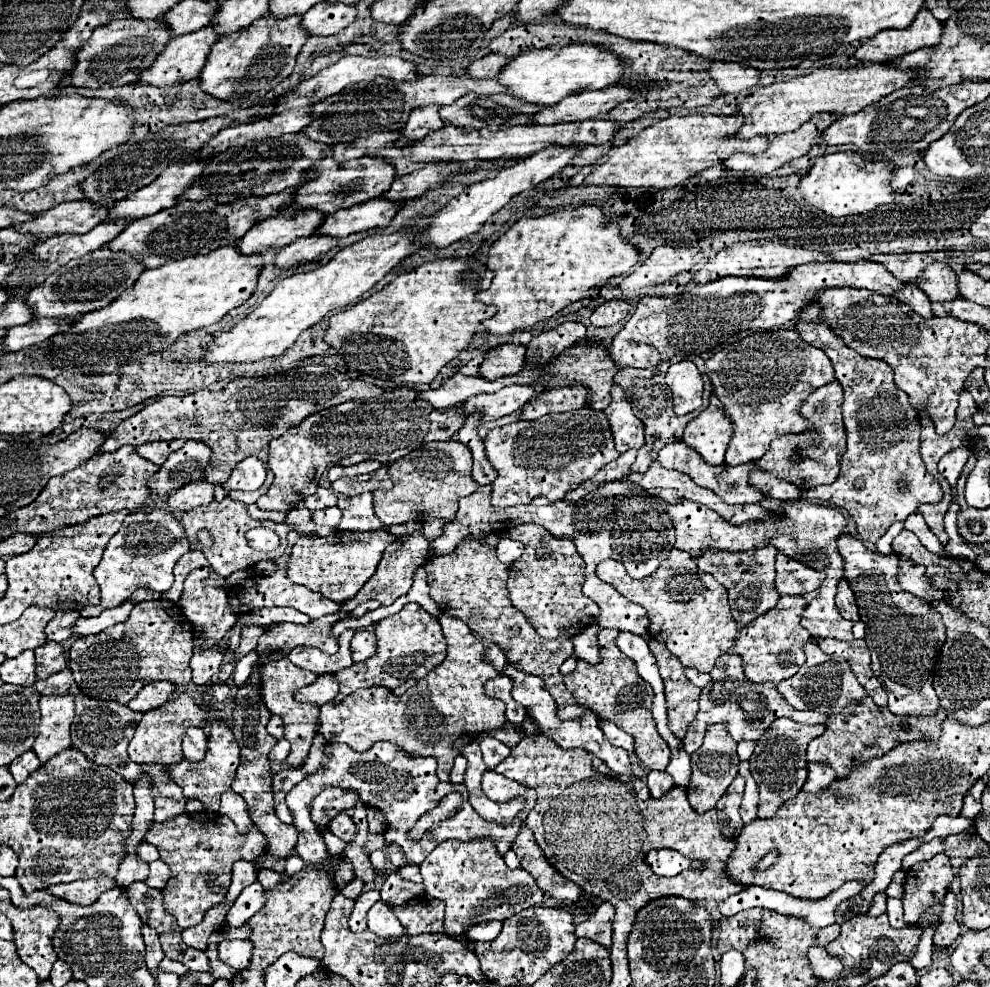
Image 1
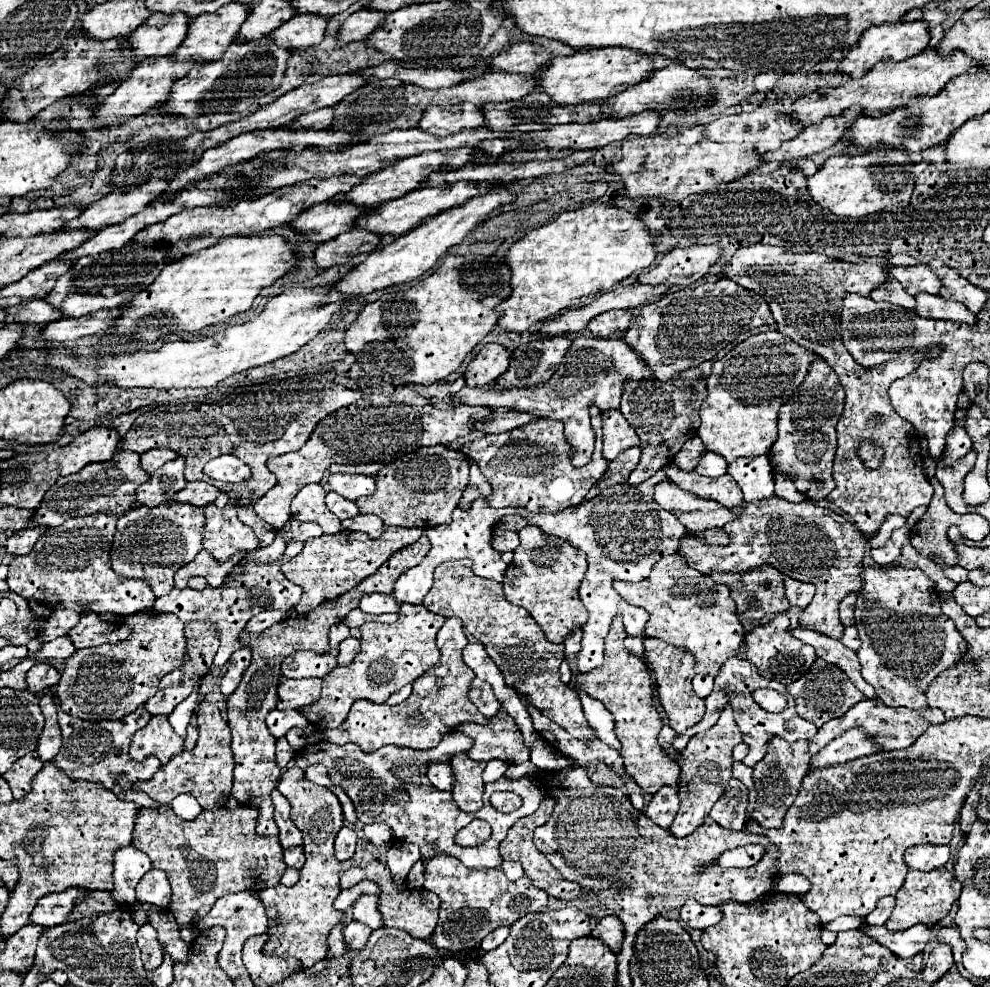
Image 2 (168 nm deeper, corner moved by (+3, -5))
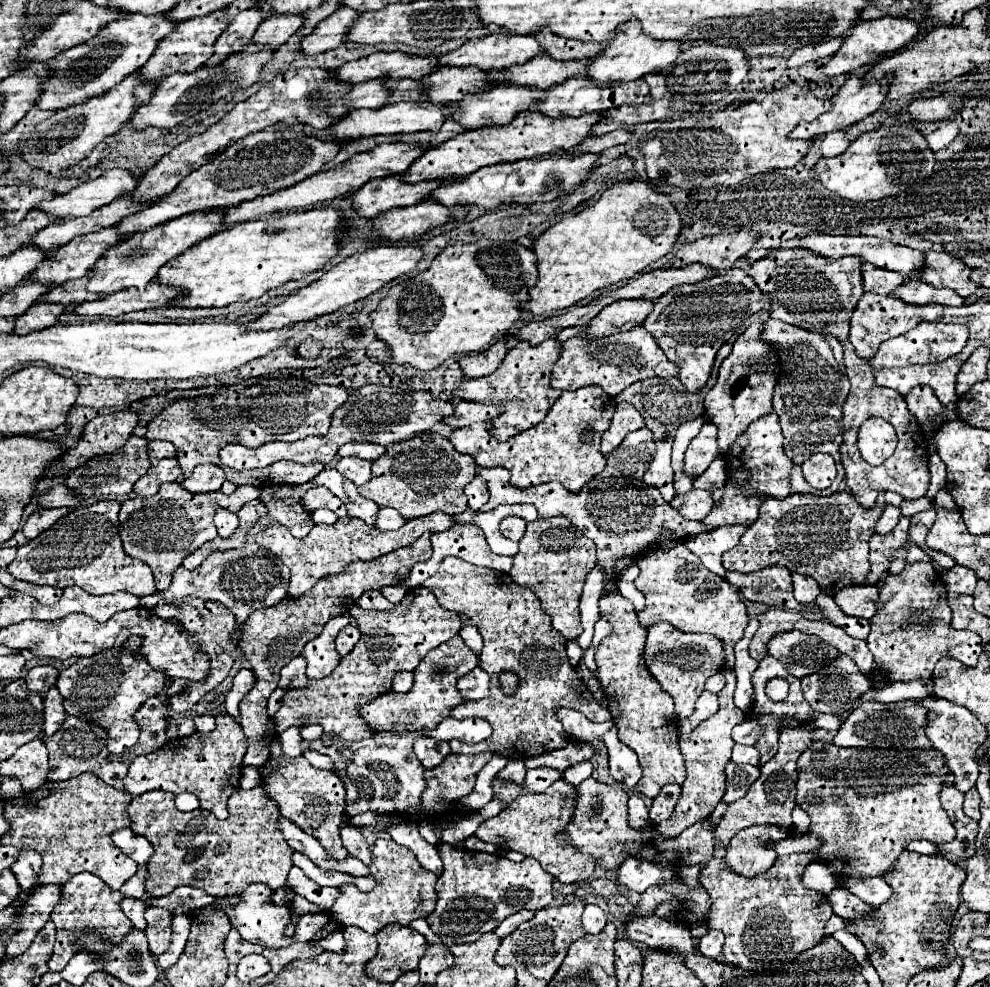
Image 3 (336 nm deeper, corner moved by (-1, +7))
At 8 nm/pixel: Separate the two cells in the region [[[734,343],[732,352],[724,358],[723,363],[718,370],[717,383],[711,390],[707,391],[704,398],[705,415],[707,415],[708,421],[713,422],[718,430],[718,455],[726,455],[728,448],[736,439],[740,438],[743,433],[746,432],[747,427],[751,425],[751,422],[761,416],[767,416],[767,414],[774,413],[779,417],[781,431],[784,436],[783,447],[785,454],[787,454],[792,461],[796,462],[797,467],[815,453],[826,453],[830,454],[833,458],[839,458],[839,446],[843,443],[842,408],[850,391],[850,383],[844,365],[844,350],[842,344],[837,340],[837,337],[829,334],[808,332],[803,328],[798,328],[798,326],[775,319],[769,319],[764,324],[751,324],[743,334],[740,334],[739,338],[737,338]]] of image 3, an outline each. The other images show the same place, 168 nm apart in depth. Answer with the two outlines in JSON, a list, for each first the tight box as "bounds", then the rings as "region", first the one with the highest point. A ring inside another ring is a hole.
[{"bounds":[762,319,850,467],"region":[[[775,319],[763,324],[762,339],[776,346],[780,355],[780,375],[772,404],[784,436],[785,454],[797,467],[815,453],[839,458],[839,446],[843,443],[842,408],[850,391],[842,344],[836,336],[808,332]]]},{"bounds":[704,324,780,455],"region":[[[751,324],[739,338],[735,340],[732,346],[732,352],[724,358],[721,367],[718,370],[717,383],[707,391],[704,398],[705,415],[710,422],[715,424],[718,430],[717,443],[718,455],[726,455],[728,448],[746,432],[751,422],[761,416],[774,413],[773,409],[773,391],[777,386],[777,380],[780,375],[780,355],[776,346],[768,345],[762,339],[763,324]]]}]

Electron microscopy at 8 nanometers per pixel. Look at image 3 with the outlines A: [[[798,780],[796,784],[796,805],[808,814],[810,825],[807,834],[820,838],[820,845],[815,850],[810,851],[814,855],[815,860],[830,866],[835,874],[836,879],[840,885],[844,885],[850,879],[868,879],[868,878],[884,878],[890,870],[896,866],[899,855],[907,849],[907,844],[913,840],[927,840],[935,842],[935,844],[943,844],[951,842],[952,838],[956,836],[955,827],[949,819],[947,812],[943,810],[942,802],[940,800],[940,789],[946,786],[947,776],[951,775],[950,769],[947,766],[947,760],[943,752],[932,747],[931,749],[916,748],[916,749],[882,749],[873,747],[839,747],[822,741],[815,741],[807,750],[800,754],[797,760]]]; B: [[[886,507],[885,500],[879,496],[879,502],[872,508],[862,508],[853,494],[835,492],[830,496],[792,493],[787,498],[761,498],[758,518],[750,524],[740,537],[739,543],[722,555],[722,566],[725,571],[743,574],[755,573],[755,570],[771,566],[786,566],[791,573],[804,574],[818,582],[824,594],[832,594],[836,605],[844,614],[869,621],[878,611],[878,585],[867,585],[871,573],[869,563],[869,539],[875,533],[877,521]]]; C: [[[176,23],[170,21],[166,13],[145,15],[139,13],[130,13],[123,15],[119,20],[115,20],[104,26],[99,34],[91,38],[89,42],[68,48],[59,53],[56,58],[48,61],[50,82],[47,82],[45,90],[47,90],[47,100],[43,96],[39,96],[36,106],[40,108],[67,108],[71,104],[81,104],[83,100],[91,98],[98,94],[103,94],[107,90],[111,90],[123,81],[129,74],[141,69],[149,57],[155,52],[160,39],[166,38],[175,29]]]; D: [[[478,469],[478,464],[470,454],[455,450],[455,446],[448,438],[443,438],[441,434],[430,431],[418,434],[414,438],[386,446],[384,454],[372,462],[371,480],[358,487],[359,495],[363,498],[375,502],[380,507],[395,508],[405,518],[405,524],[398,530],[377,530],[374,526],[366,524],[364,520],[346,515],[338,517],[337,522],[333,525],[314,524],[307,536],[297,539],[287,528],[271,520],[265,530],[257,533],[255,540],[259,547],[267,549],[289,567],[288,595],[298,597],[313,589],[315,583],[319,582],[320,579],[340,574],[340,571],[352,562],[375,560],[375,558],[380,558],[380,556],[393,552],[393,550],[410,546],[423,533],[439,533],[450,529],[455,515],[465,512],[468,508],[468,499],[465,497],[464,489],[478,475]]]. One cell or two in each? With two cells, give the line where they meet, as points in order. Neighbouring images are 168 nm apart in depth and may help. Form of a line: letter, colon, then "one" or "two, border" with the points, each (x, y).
A: one
B: two, border (865, 583), (848, 585), (838, 590), (834, 595)
C: one
D: two, border (453, 517), (438, 510), (405, 521)

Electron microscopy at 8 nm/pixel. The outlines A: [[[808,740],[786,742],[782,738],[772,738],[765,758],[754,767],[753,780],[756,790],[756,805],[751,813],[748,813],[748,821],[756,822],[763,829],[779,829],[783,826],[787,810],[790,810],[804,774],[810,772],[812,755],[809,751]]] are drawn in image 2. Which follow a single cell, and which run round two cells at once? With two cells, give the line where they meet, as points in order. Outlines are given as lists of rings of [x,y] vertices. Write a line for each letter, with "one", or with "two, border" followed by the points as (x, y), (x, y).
A: one

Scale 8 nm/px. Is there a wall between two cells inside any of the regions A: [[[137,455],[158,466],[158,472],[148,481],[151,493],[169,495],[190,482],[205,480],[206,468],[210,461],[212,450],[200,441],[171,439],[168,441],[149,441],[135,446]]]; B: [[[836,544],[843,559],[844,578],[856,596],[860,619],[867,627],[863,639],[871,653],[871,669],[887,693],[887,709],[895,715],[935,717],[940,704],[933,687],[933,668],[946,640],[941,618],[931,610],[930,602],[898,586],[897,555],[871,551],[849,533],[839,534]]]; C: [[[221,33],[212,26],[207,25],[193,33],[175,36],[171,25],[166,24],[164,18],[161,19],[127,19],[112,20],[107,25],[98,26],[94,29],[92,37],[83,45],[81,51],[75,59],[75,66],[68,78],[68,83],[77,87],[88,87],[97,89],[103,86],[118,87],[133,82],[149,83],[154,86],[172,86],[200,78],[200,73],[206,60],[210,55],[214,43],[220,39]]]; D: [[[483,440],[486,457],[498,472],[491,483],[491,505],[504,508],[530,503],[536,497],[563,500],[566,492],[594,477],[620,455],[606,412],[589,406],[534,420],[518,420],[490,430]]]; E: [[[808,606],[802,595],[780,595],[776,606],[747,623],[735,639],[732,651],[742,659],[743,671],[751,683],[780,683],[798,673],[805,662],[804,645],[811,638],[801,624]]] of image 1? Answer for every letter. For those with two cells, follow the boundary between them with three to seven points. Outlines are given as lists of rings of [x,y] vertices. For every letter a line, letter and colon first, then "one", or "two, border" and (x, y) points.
A: two, border (186, 440), (172, 453), (158, 468)
B: one
C: two, border (175, 36), (153, 63), (138, 77), (139, 81)
D: one
E: one

